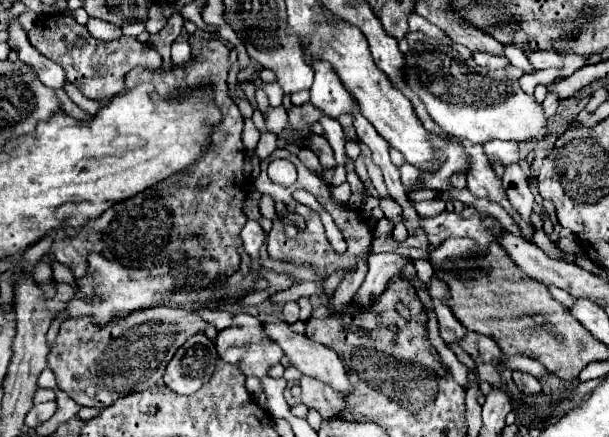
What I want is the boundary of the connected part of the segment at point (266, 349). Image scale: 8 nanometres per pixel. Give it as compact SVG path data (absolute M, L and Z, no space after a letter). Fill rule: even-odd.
M240 313L234 317L232 328L226 328L222 332L218 332L216 338L216 350L218 356L228 362L238 366L246 376L266 376L268 368L278 364L280 358L284 356L284 352L280 350L280 346L276 342L270 342L270 338L264 334L261 322L254 316L247 313Z

